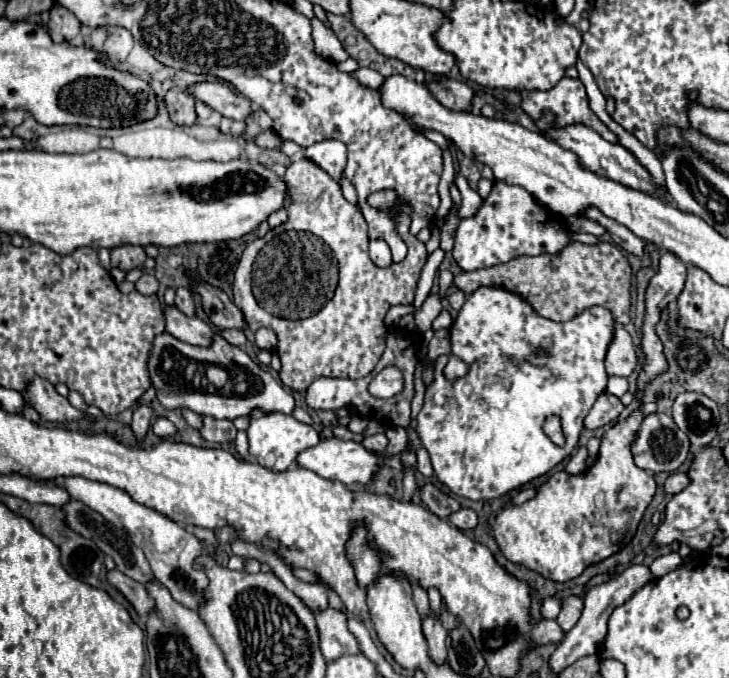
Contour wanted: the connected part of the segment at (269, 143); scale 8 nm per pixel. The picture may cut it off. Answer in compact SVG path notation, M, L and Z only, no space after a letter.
M262 132L254 142L262 148L268 148L268 150L280 150L280 146L282 146L282 138L274 132Z

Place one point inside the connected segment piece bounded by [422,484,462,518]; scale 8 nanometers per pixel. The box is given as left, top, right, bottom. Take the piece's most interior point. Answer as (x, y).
(441, 504)

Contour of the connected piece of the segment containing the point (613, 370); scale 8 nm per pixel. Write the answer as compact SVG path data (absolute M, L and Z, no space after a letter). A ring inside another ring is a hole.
M616 324L614 340L608 348L606 356L606 372L608 376L624 376L628 378L636 370L638 358L636 358L636 346L630 338L630 334L624 330L624 326Z

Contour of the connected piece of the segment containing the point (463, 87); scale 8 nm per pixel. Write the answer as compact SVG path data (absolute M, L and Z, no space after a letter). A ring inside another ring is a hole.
M444 78L440 82L430 82L430 92L444 108L450 110L470 110L472 100L476 96L476 90L472 86L450 78Z

